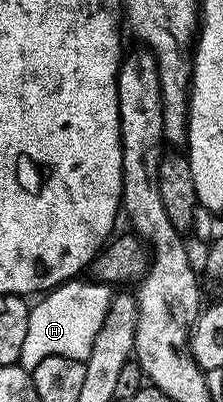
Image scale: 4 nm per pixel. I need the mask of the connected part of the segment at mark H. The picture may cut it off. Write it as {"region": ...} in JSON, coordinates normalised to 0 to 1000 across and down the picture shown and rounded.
{"region":[[[318,694],[256,719],[229,719],[184,741],[170,761],[135,769],[126,833],[108,833],[108,863],[76,905],[139,923],[179,893],[269,883],[345,898],[381,898],[413,873],[413,853],[466,803],[493,761],[502,719],[417,694]]]}

